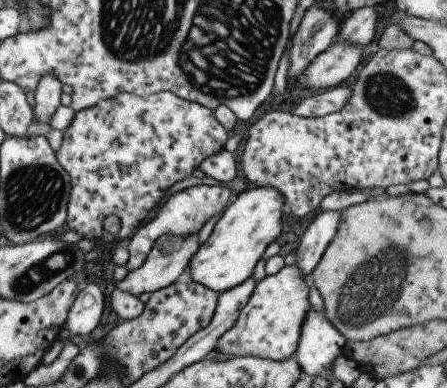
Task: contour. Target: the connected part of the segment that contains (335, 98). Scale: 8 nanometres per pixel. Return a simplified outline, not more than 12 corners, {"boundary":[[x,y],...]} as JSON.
{"boundary":[[339,86],[311,94],[290,114],[318,119],[341,112],[351,88]]}

